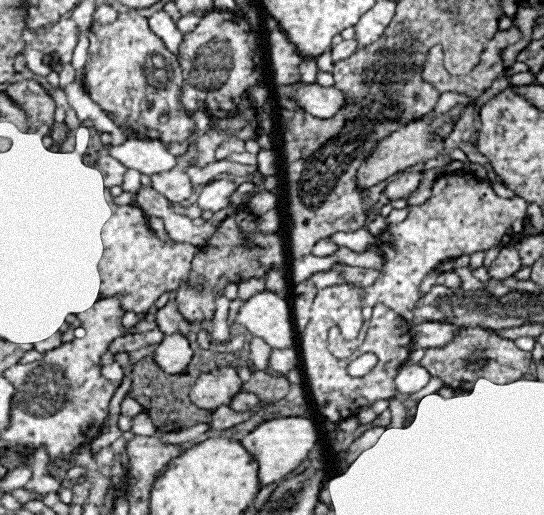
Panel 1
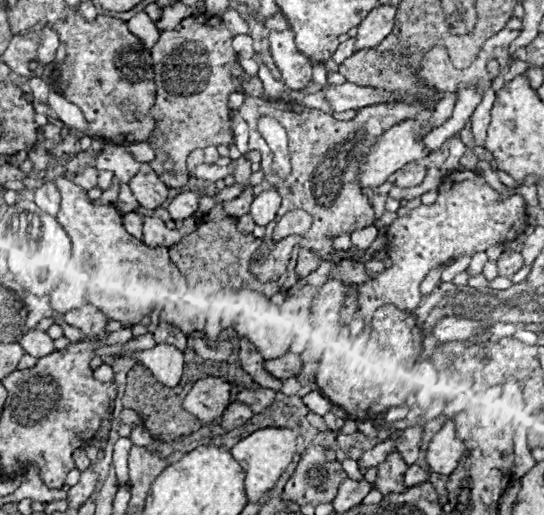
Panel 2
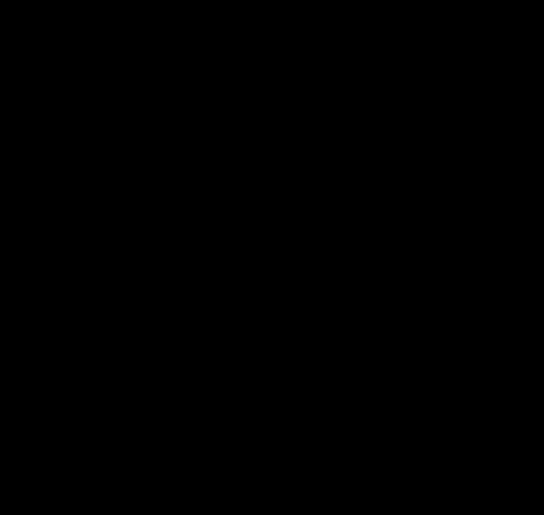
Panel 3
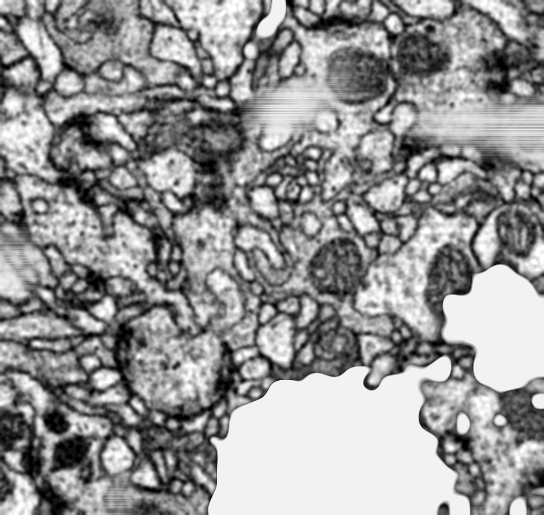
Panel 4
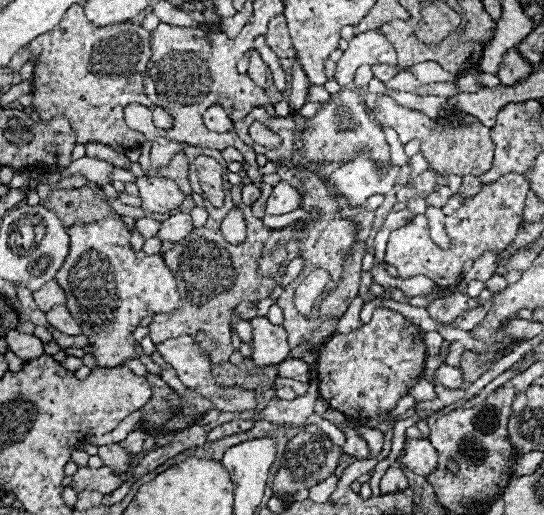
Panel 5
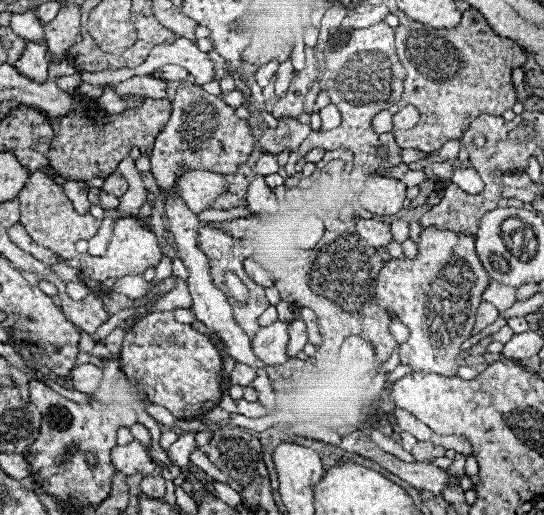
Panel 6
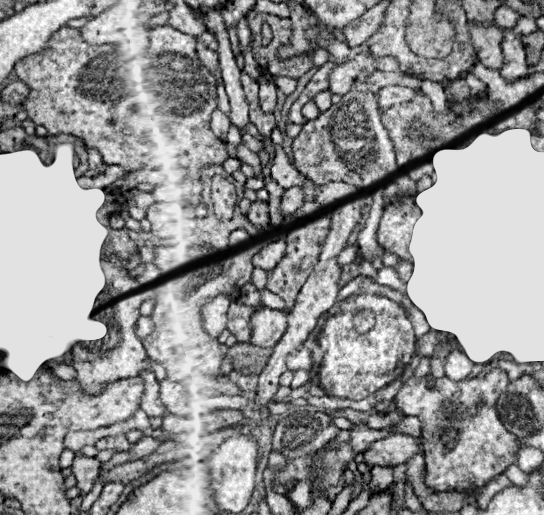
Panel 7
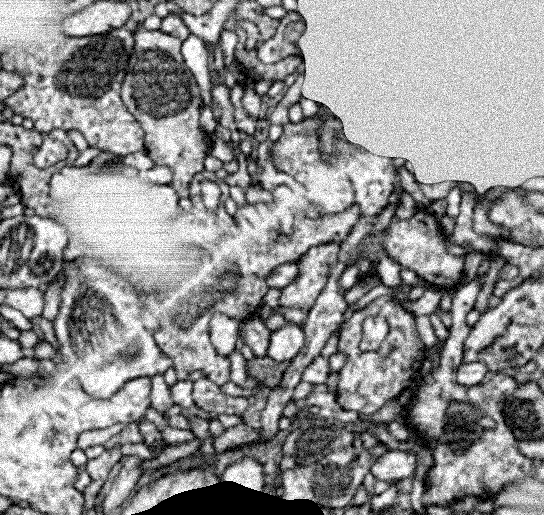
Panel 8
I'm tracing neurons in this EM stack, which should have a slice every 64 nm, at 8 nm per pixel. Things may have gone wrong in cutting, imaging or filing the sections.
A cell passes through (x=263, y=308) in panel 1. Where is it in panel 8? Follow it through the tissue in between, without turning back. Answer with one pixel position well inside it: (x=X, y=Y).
(x=284, y=345)

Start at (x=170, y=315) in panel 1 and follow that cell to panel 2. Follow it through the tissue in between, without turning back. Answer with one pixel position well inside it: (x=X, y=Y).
(x=166, y=335)

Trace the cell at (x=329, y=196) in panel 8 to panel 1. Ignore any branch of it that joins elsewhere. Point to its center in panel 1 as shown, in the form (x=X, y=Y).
(x=410, y=146)

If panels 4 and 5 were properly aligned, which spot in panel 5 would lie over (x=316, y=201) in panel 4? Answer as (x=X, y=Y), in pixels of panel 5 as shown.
(x=227, y=201)

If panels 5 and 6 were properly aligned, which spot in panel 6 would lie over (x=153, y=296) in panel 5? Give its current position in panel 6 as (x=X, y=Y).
(x=390, y=296)

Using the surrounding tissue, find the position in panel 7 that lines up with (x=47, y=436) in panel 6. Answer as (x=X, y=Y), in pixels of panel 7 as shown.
(x=492, y=424)

